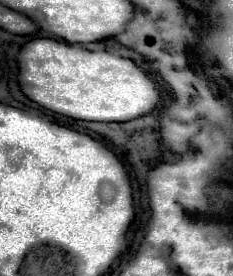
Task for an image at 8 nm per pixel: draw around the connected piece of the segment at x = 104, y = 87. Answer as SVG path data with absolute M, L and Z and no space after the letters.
M34 38L18 54L20 88L42 108L76 120L128 122L152 112L160 100L160 88L128 58L108 52L92 52L54 38Z

